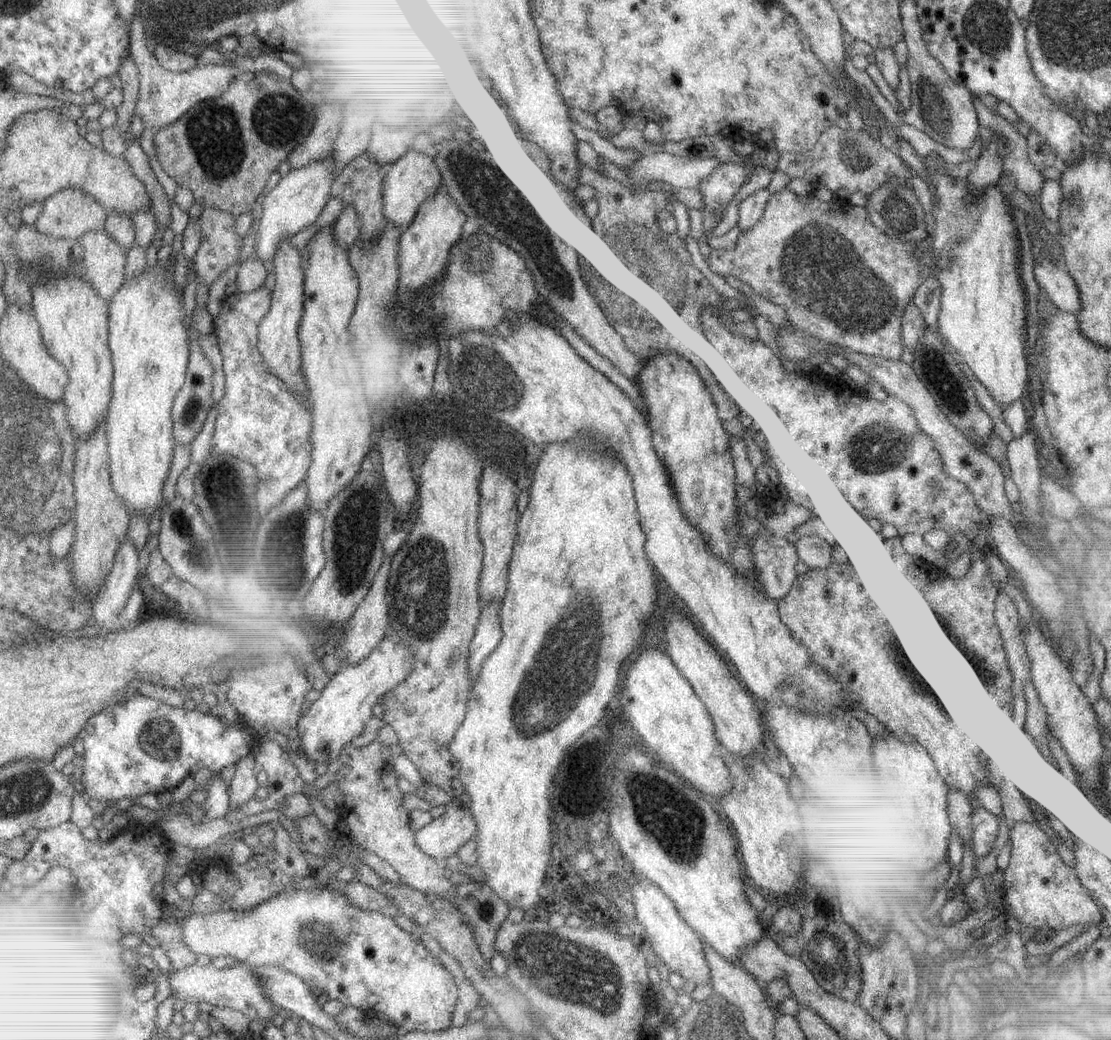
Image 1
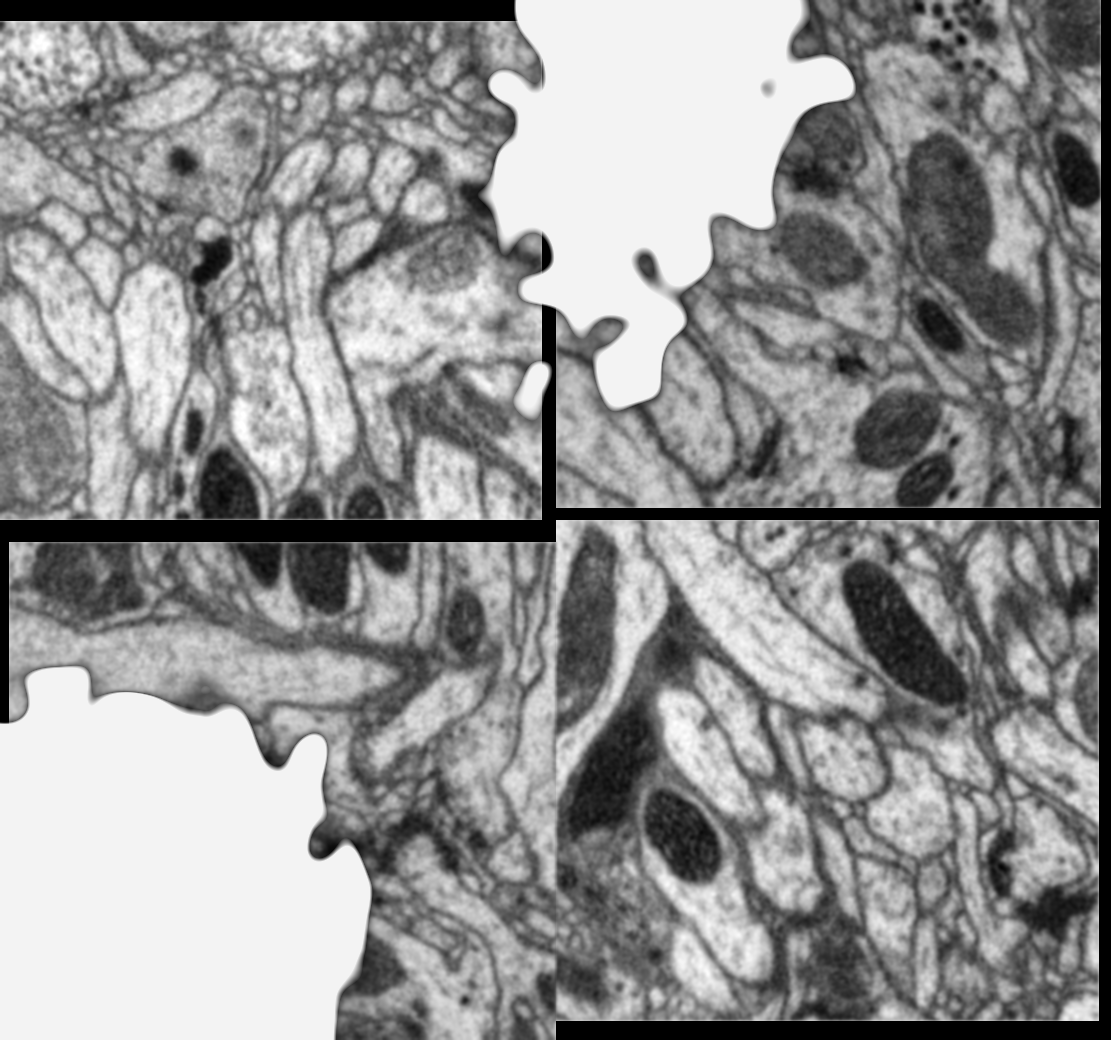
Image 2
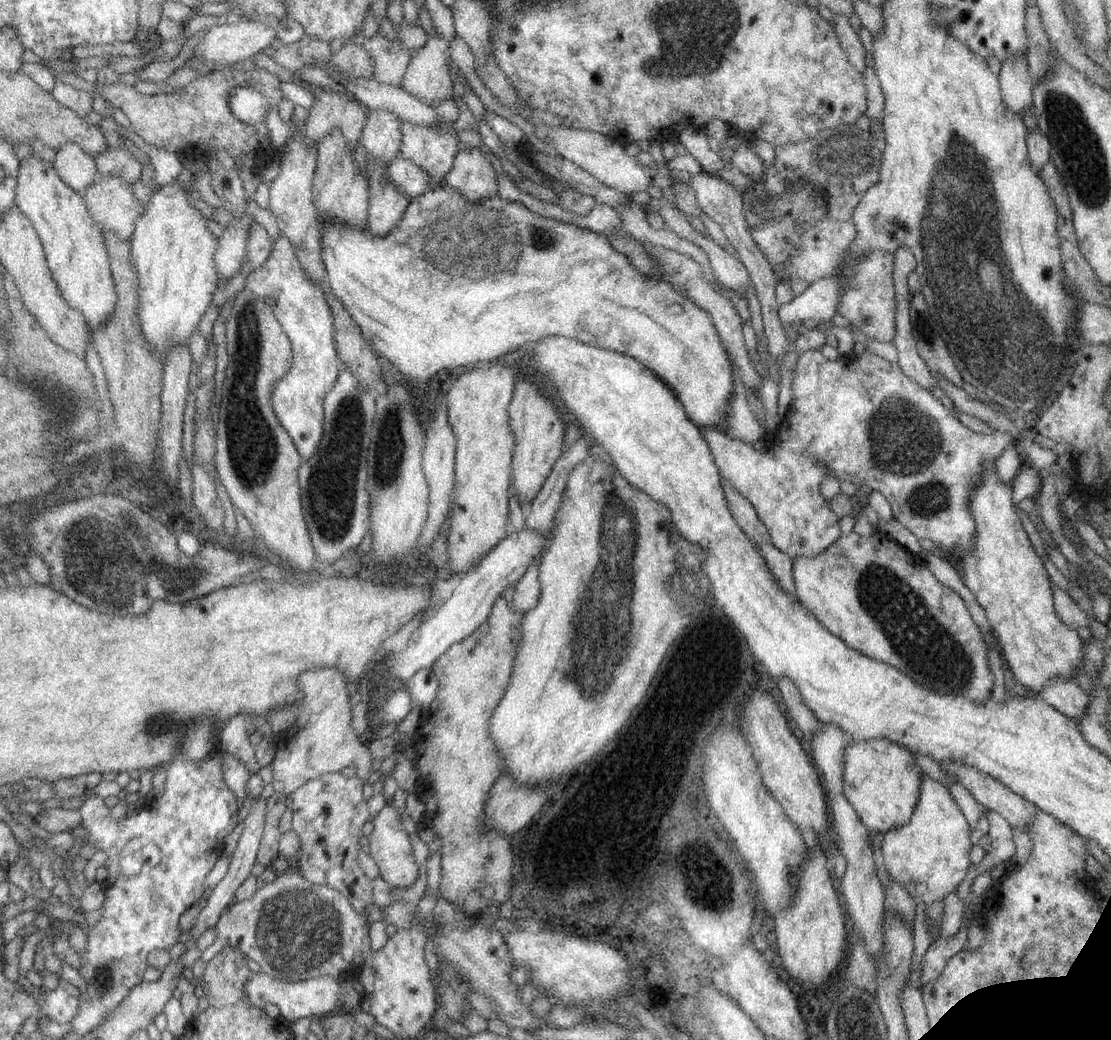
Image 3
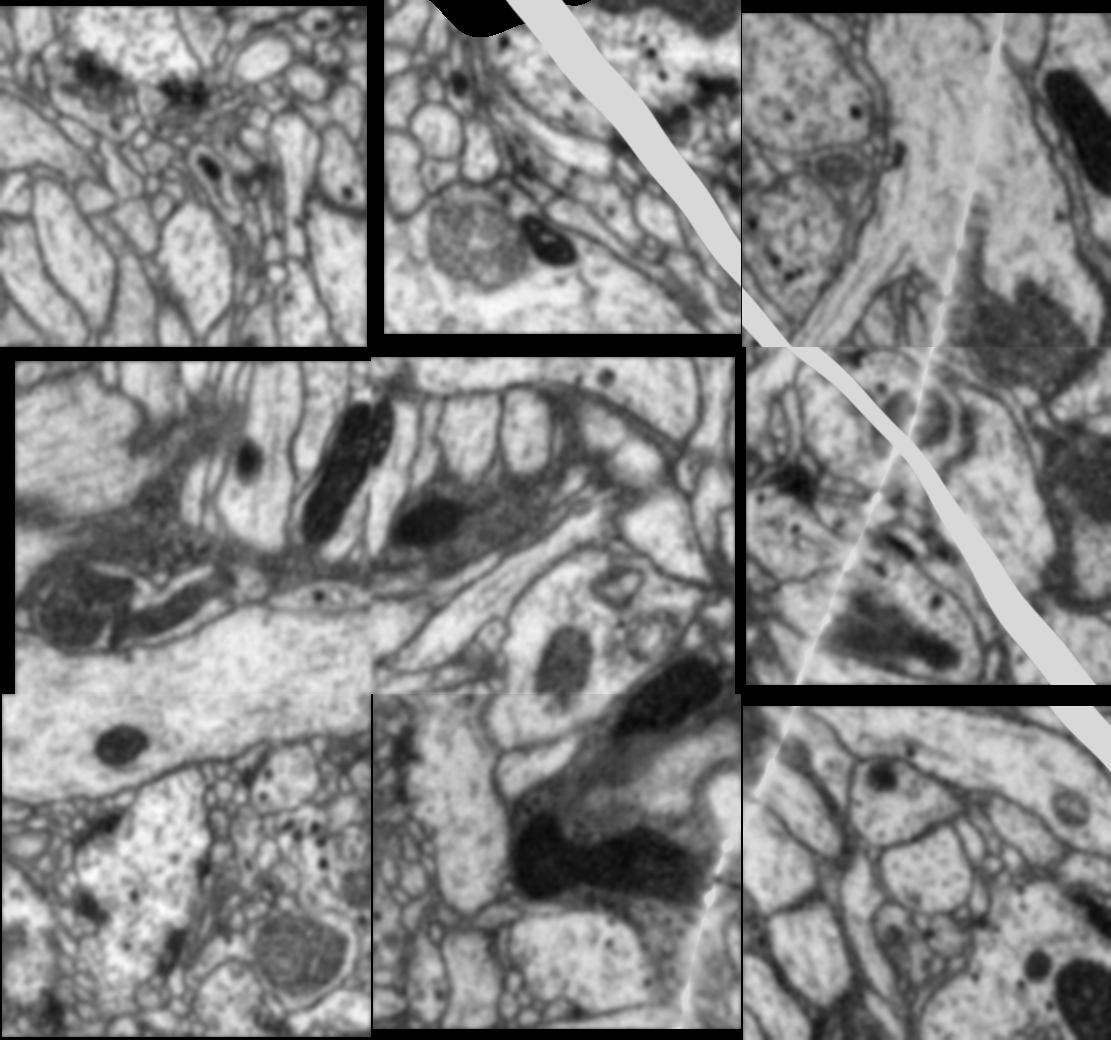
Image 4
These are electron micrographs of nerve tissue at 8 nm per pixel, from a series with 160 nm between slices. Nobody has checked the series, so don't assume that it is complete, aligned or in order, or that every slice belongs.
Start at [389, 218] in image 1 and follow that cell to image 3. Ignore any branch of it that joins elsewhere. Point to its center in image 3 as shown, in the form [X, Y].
[432, 148]

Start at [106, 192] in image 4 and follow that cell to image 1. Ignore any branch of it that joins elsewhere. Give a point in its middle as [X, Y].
[71, 214]

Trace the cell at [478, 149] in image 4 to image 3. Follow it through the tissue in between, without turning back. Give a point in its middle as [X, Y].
[472, 175]

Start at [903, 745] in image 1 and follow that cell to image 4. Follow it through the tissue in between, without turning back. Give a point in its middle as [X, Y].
[932, 877]

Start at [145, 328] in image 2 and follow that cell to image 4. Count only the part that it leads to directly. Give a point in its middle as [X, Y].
[198, 258]

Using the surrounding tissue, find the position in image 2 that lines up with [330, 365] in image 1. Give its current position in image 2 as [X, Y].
[309, 379]

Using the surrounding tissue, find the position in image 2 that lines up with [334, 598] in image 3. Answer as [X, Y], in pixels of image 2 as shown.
[332, 649]

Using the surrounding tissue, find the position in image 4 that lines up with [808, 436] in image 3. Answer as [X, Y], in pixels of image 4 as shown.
[803, 459]

